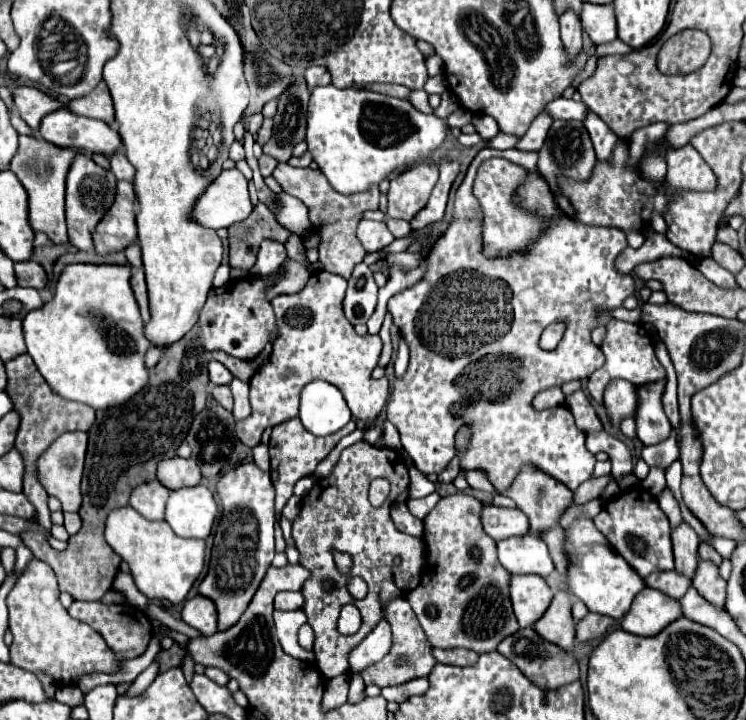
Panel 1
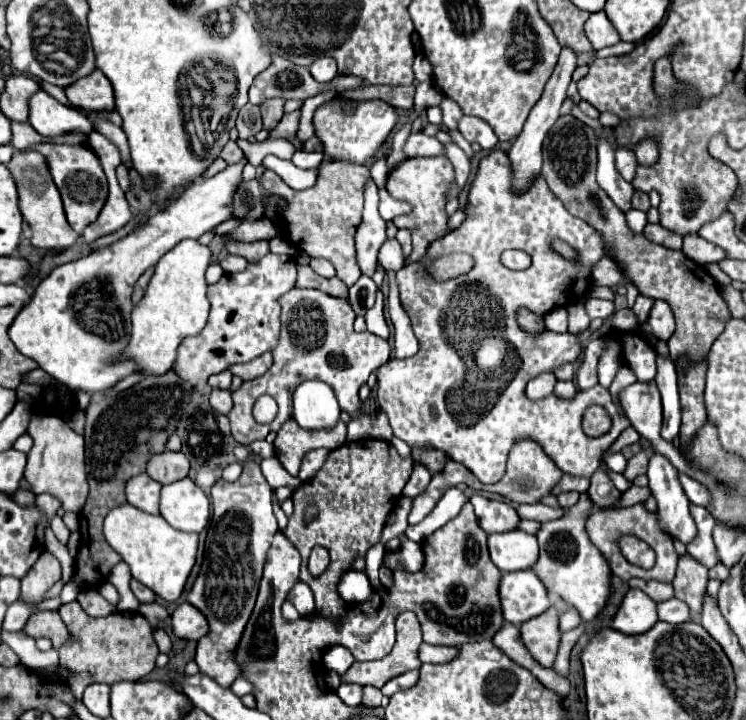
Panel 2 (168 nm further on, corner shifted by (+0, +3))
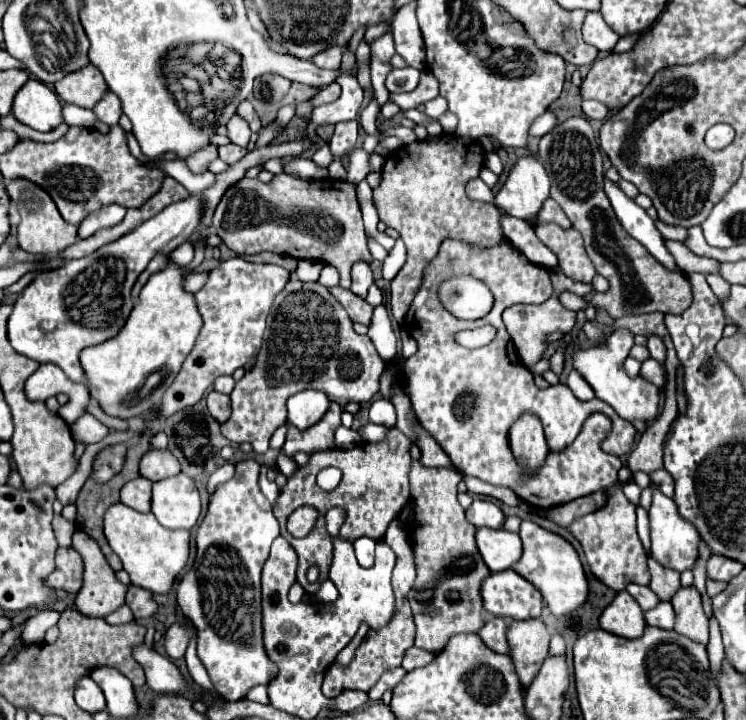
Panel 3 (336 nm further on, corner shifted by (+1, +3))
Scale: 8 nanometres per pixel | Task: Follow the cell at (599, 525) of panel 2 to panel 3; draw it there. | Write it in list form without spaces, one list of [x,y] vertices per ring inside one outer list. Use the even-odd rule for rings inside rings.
[[[654,561],[650,589],[660,597],[660,601],[670,601],[674,593],[680,589],[680,575],[672,573],[672,569],[664,569],[662,565],[656,565]]]

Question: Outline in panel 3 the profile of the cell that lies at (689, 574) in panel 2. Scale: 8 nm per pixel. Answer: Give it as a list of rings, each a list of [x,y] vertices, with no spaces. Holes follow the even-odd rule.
[[[682,587],[680,593],[676,593],[676,597],[672,599],[672,607],[676,613],[674,631],[706,647],[708,645],[708,619],[704,615],[700,593],[696,591],[696,587],[688,587],[688,589]]]

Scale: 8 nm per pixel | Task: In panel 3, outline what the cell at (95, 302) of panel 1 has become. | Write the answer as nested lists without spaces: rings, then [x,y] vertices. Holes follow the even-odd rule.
[[[190,195],[184,201],[168,205],[156,217],[148,219],[146,223],[136,227],[132,233],[120,237],[118,241],[104,245],[100,251],[94,251],[82,259],[68,261],[64,267],[60,267],[56,271],[38,273],[32,279],[32,283],[20,293],[20,297],[14,303],[12,313],[8,317],[8,339],[10,339],[12,347],[20,355],[26,355],[38,363],[56,363],[72,381],[84,383],[84,371],[80,369],[78,351],[114,337],[124,327],[124,323],[132,311],[130,289],[136,283],[138,275],[146,269],[146,265],[150,263],[150,259],[156,253],[170,255],[178,245],[188,241],[188,237],[196,229],[198,221],[200,221],[200,197]]]

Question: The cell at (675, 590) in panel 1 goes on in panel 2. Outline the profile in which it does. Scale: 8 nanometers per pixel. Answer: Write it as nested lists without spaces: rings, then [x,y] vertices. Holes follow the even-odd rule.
[[[631,579],[629,581],[631,587],[639,587],[641,591],[645,591],[653,601],[661,603],[661,601],[667,601],[671,597],[675,597],[675,591],[673,591],[673,585],[671,583],[661,583],[661,581],[643,581],[643,579]]]

